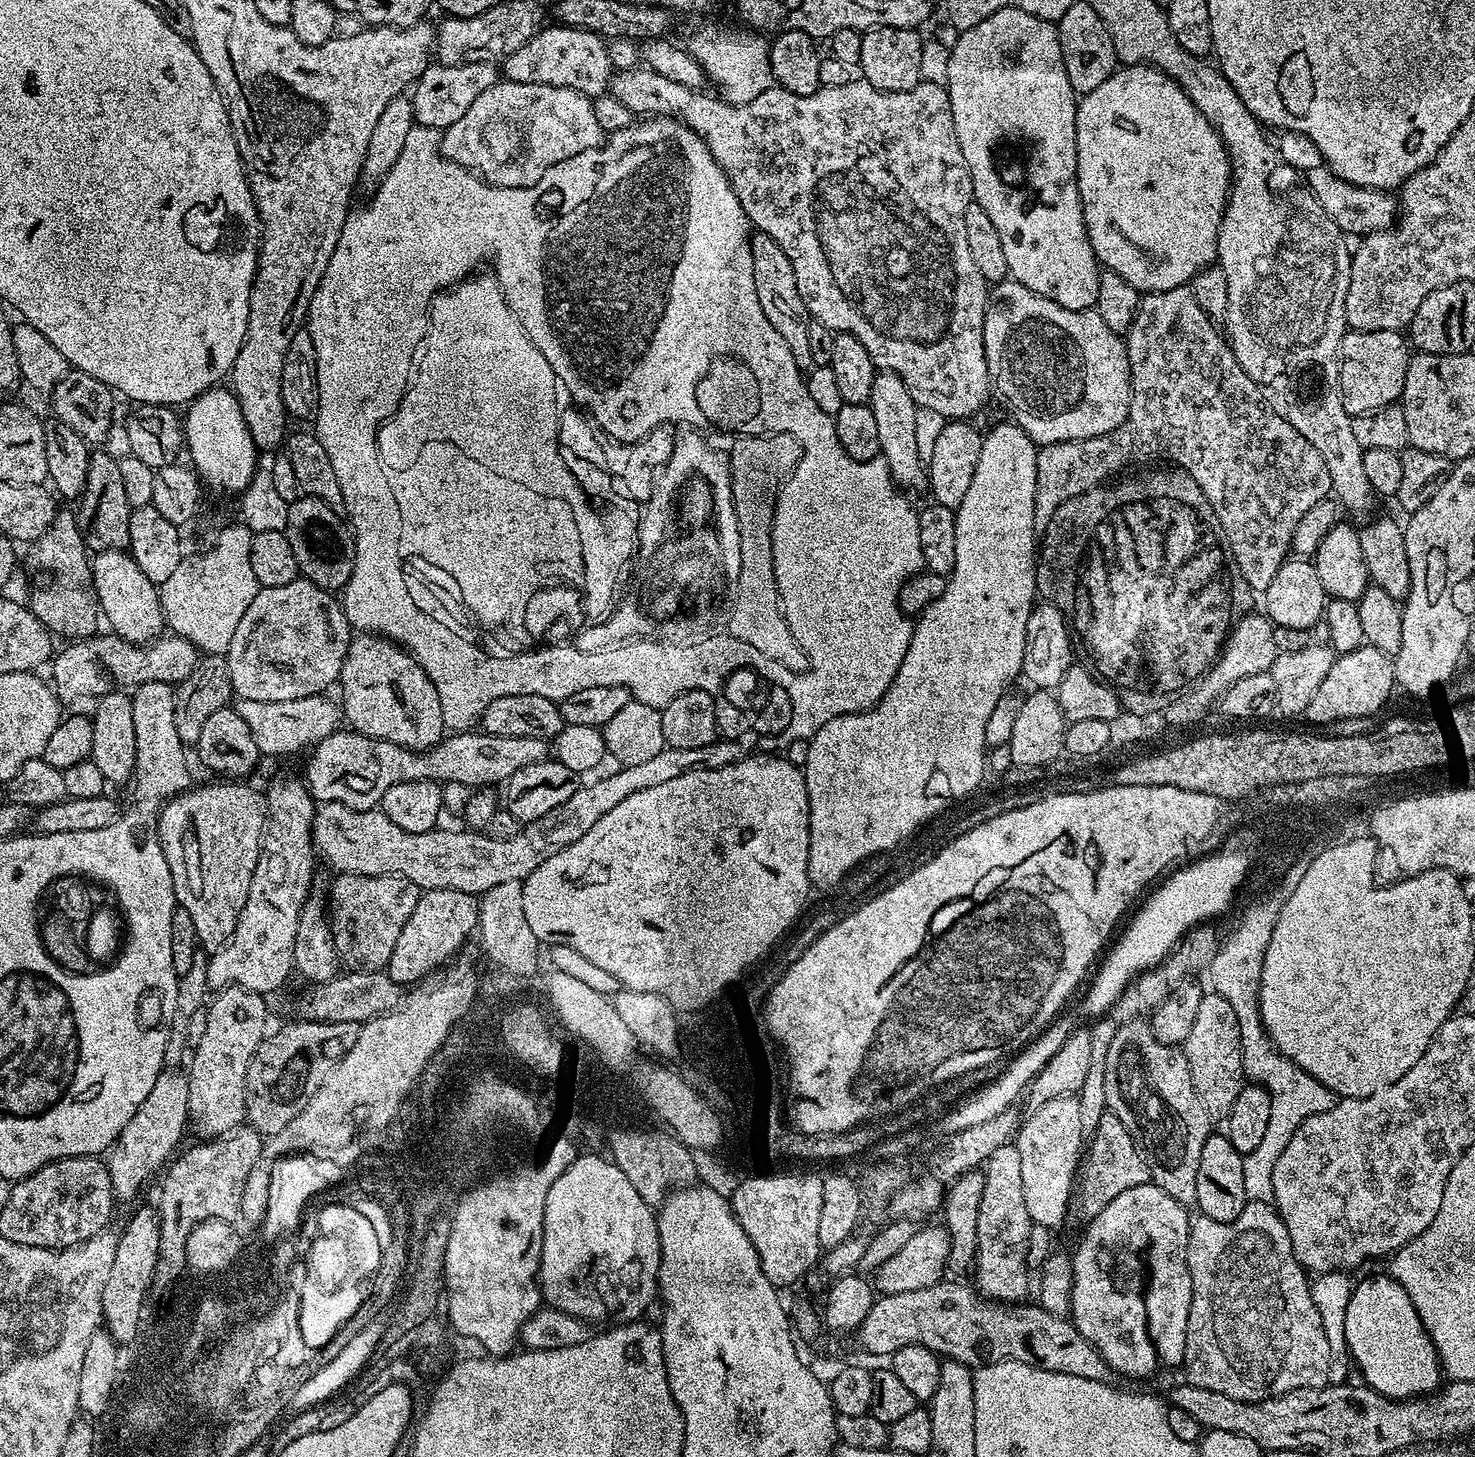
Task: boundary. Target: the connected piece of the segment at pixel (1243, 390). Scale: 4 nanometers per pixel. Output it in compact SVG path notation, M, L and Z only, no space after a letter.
M1185 286L1174 290L1143 293L1134 322L1128 327L1126 343L1128 345L1128 371L1132 373L1132 405L1128 411L1128 417L1122 422L1122 426L1118 426L1105 436L1095 436L1085 440L1063 440L1057 444L1043 445L1037 451L1036 493L1034 494L1034 506L1036 507L1034 526L1037 533L1043 534L1052 526L1052 519L1056 516L1058 506L1062 506L1078 494L1090 491L1091 488L1101 487L1109 478L1115 477L1112 475L1119 468L1124 468L1131 462L1132 455L1152 456L1157 452L1164 459L1161 461L1171 462L1175 467L1190 473L1194 482L1198 482L1198 486L1202 490L1202 494L1206 494L1214 514L1218 514L1218 522L1226 534L1228 548L1232 551L1232 557L1242 574L1242 578L1246 578L1248 587L1253 593L1264 593L1266 586L1270 586L1274 574L1278 574L1278 566L1282 566L1285 560L1289 559L1294 530L1297 529L1298 522L1302 522L1306 510L1310 510L1310 506L1324 504L1327 501L1327 496L1330 496L1332 492L1330 474L1326 470L1326 462L1322 458L1322 454L1318 454L1318 450L1314 450L1314 446L1310 446L1310 442L1306 442L1306 438L1302 438L1302 434L1298 434L1298 430L1294 430L1294 426L1290 426L1290 422L1286 422L1286 418L1282 418L1277 412L1272 411L1265 401L1260 385L1253 382L1250 374L1246 374L1246 370L1242 370L1238 358L1232 352L1232 345L1222 335L1221 329L1208 317L1206 310L1202 310L1202 306L1198 306L1191 287Z

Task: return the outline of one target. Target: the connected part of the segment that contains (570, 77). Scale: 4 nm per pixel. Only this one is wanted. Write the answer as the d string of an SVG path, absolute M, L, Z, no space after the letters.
M541 27L524 46L514 50L514 54L502 61L502 76L505 80L523 84L541 84L578 90L583 96L595 98L609 91L613 74L612 63L607 57L605 37L590 30L577 28Z

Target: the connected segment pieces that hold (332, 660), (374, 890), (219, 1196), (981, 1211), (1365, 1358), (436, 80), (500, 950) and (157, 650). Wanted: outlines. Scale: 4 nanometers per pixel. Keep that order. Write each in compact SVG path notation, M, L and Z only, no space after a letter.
M303 578L286 582L286 586L260 589L254 602L250 602L250 607L246 609L246 614L242 614L242 622L238 622L238 630L234 630L234 638L230 638L226 653L232 691L239 699L290 702L294 698L327 693L327 688L339 681L354 629L348 623L341 601L332 596L335 595L329 589L314 586Z
M339 875L330 896L332 941L341 961L357 972L379 972L387 969L390 954L402 934L402 926L414 914L422 890L414 882L401 876Z
M241 1126L227 1136L196 1142L200 1144L193 1148L185 1147L171 1161L163 1173L164 1185L160 1188L160 1204L158 1203L161 1230L158 1267L160 1280L174 1279L179 1274L180 1267L185 1267L188 1235L200 1223L207 1220L232 1222L239 1217L242 1190L246 1190L246 1178L250 1178L250 1170L262 1154L264 1141L265 1137L251 1126Z
M1015 1143L994 1150L982 1165L984 1186L982 1206L978 1206L978 1246L974 1265L975 1287L987 1299L1014 1304L1028 1292L1028 1243L1034 1225L1026 1210L1026 1193L1022 1187L1022 1158Z
M1391 1275L1372 1276L1353 1287L1346 1307L1346 1346L1351 1356L1351 1363L1364 1377L1363 1383L1383 1396L1392 1400L1407 1400L1425 1394L1431 1394L1441 1387L1442 1369L1440 1355L1432 1344L1432 1339L1422 1326L1422 1318L1418 1318L1418 1310L1414 1302L1410 1302L1410 1294L1402 1290L1397 1280Z
M439 62L429 63L428 68L416 79L410 92L416 124L437 130L454 126L454 122L458 122L458 118L462 118L462 114L470 110L474 98L478 98L482 90L490 90L490 86L497 83L498 68L495 63L470 62L462 66L450 66Z
M519 880L514 882L501 882L499 886L494 886L486 890L479 897L480 902L480 922L478 925L478 937L480 944L484 947L484 952L488 955L488 960L502 972L508 972L512 978L518 976L532 976L540 968L540 948L542 941L534 938L534 930L530 930L530 925L526 922L526 913L522 906L523 883Z
M97 634L89 636L86 640L77 640L75 642L65 643L65 648L55 653L50 661L52 668L51 683L54 685L54 691L61 701L84 700L87 696L99 698L105 696L107 692L113 691L117 686L139 686L146 682L154 680L164 680L166 683L178 686L194 670L198 659L198 649L191 640L182 638L177 634L164 634L159 638L147 644L135 644L129 640L124 640L121 636L115 634Z

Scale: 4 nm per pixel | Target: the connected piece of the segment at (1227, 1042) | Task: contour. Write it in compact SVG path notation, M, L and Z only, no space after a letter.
M1209 991L1202 998L1202 1002L1198 1002L1198 1015L1194 1018L1190 1038L1184 1040L1182 1051L1190 1066L1194 1090L1198 1094L1198 1102L1202 1102L1202 1110L1206 1110L1206 1114L1211 1116L1213 1121L1227 1121L1230 1109L1233 1108L1240 1091L1244 1089L1246 1081L1238 1018L1226 998Z

